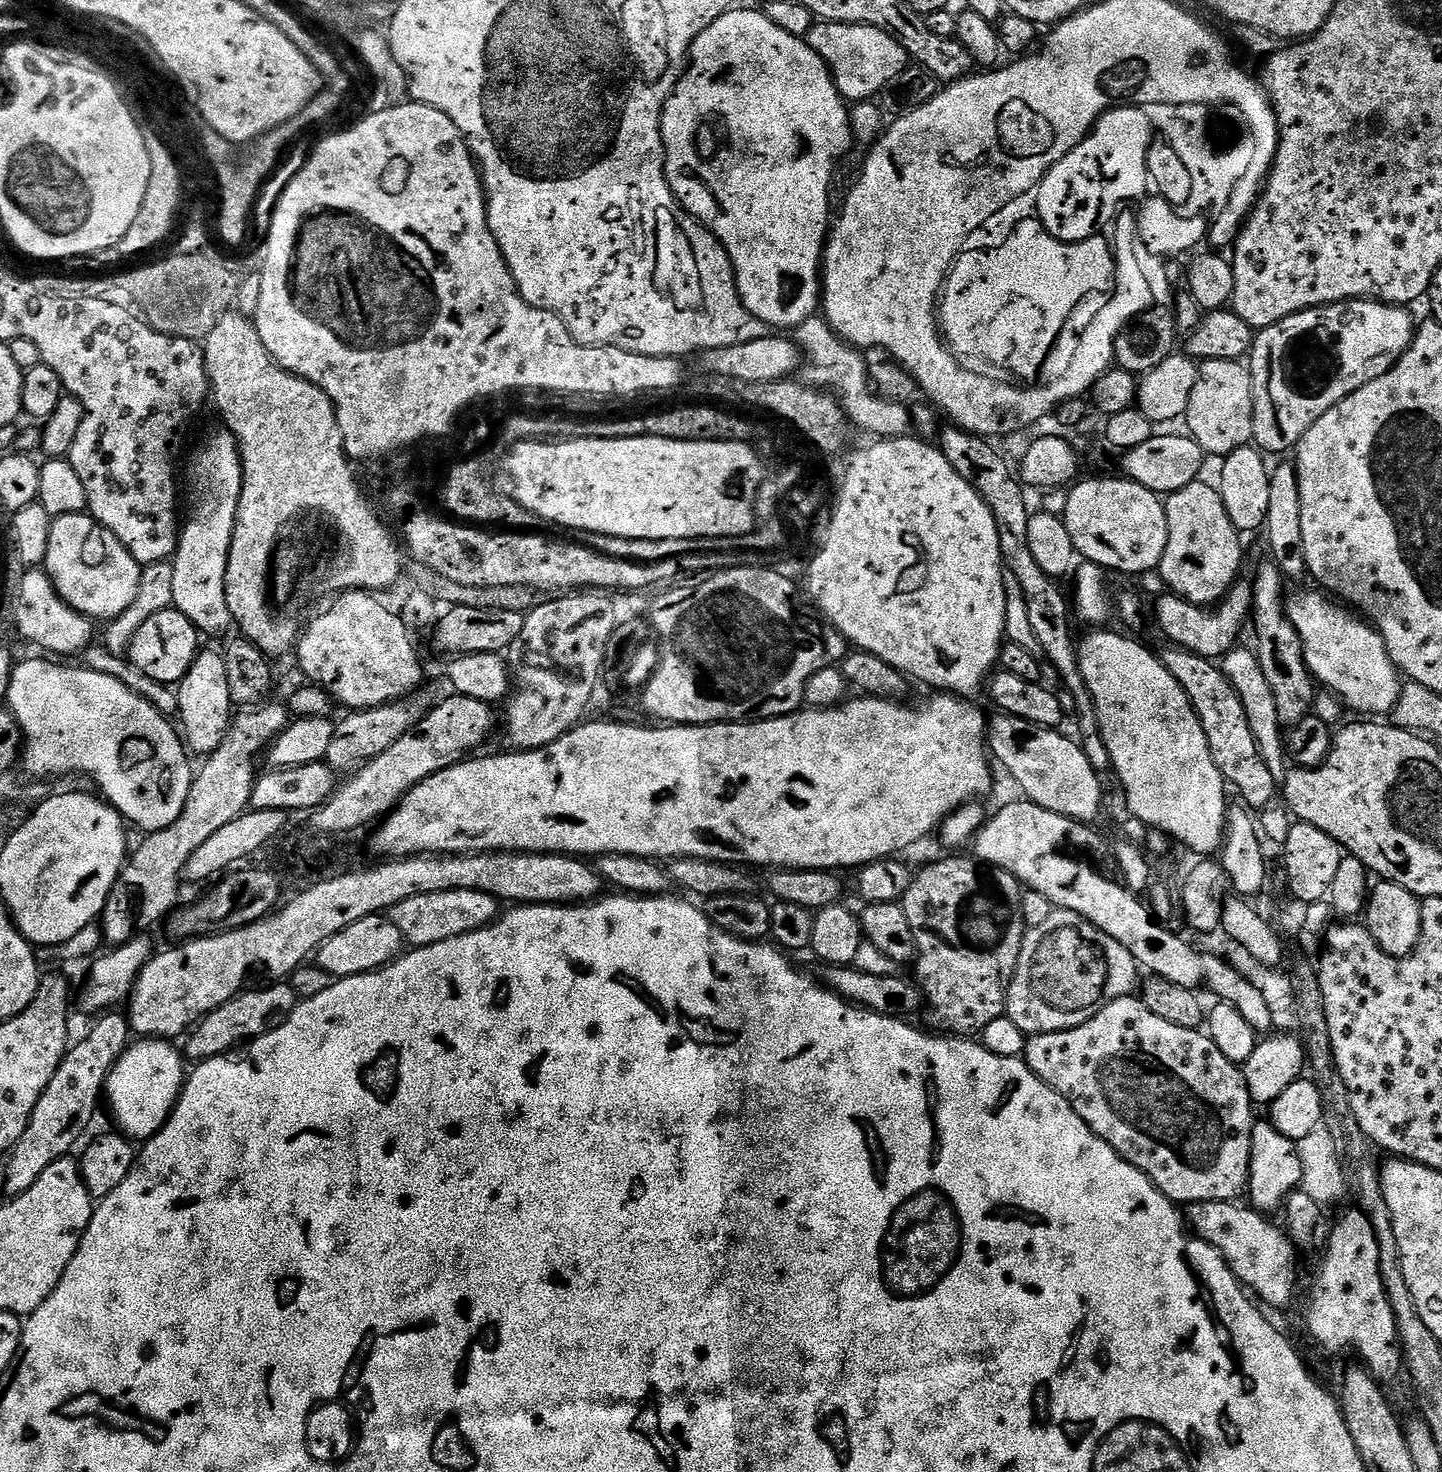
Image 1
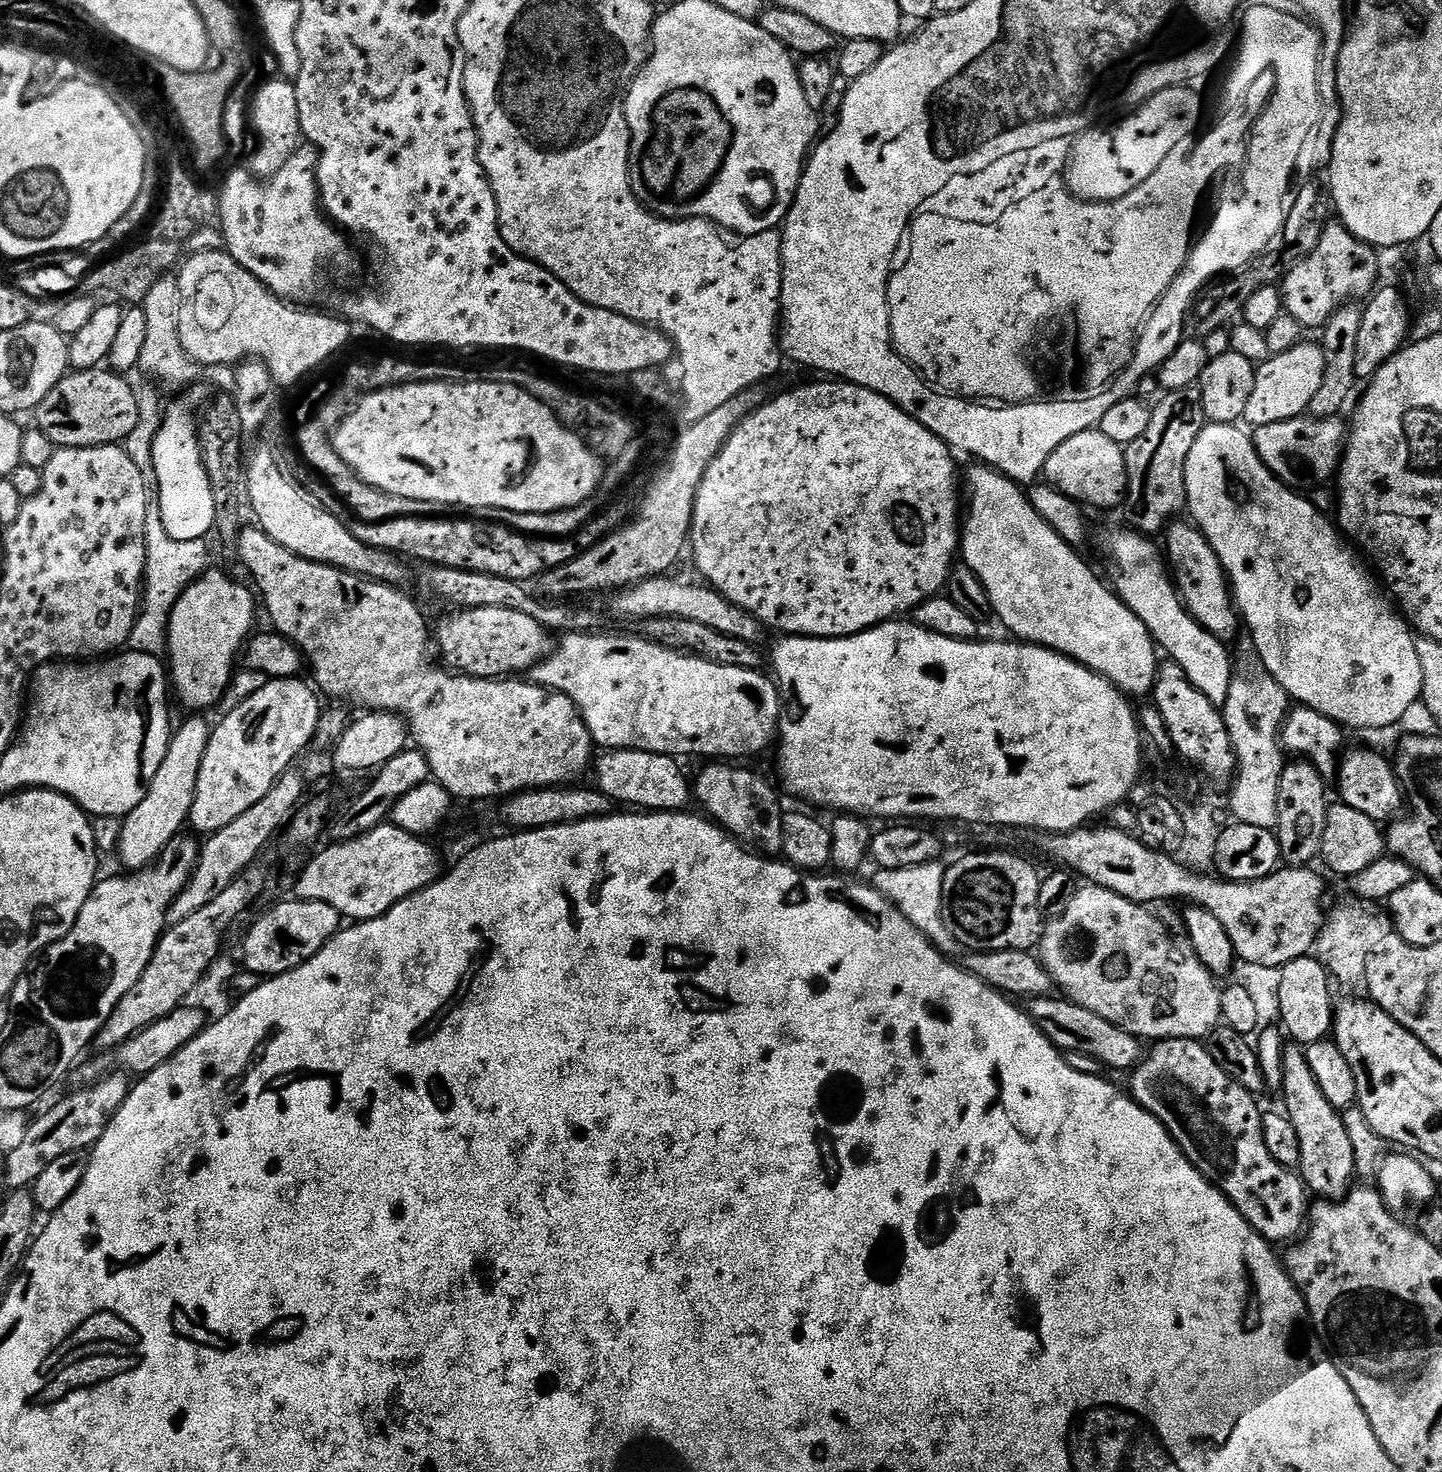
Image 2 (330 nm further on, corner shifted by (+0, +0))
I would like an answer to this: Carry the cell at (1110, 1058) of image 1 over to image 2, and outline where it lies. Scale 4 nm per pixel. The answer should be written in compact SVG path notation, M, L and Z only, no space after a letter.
M1161 1040L1149 1048L1152 1049L1149 1052L1147 1049L1146 1055L1131 1073L1132 1099L1147 1109L1151 1116L1157 1116L1162 1121L1188 1161L1227 1196L1228 1201L1247 1218L1255 1232L1269 1242L1295 1241L1306 1228L1310 1192L1293 1169L1282 1166L1274 1154L1266 1150L1264 1118L1262 1108L1256 1105L1257 1097L1244 1089L1230 1074L1226 1074L1226 1070L1214 1062L1201 1041Z

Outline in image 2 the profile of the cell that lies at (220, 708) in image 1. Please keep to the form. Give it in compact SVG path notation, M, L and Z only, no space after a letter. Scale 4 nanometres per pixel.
M192 714L188 721L180 729L171 733L168 741L168 749L162 758L162 766L158 766L158 774L146 786L142 802L129 816L123 817L124 829L120 832L120 860L125 864L125 869L139 870L155 864L156 859L162 854L162 850L170 843L175 836L181 835L183 824L189 823L192 815L192 803L198 786L198 770L202 770L202 758L206 754L206 746L212 737L212 728L203 720L203 715Z

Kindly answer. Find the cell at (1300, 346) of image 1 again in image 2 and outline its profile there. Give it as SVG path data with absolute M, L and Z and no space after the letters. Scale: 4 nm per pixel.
M1301 342L1282 354L1269 355L1256 369L1254 391L1250 394L1250 402L1246 402L1244 420L1256 429L1266 426L1267 423L1282 422L1305 415L1314 394L1318 394L1318 386L1322 386L1322 374L1325 370L1324 349L1319 343Z

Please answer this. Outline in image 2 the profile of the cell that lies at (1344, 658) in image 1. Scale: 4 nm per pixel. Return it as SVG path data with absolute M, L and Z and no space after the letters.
M1205 423L1194 446L1190 446L1190 454L1186 458L1184 469L1186 470L1186 494L1188 495L1187 511L1189 513L1192 511L1191 519L1218 554L1228 577L1239 615L1242 617L1243 623L1244 620L1248 623L1249 630L1247 631L1253 640L1256 653L1270 675L1277 680L1297 705L1313 708L1315 712L1320 712L1323 716L1336 721L1345 729L1388 728L1391 724L1398 723L1415 704L1418 704L1424 690L1422 662L1418 662L1418 650L1416 649L1417 637L1407 619L1397 611L1393 601L1382 591L1377 577L1371 571L1368 573L1364 569L1365 561L1363 559L1360 561L1352 553L1353 545L1345 539L1339 527L1333 521L1331 524L1327 520L1329 517L1316 509L1313 501L1307 495L1304 497L1299 496L1296 492L1291 492L1293 489L1280 480L1259 457L1253 437L1248 432L1244 433L1236 424Z

